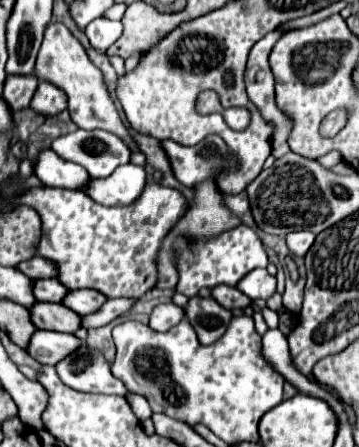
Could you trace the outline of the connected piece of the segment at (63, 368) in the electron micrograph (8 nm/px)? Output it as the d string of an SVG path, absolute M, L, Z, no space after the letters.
M82 346L74 354L66 356L56 366L56 372L66 386L80 392L116 394L116 396L128 394L126 386L112 376L110 364L104 360L102 352L92 350L88 346Z

